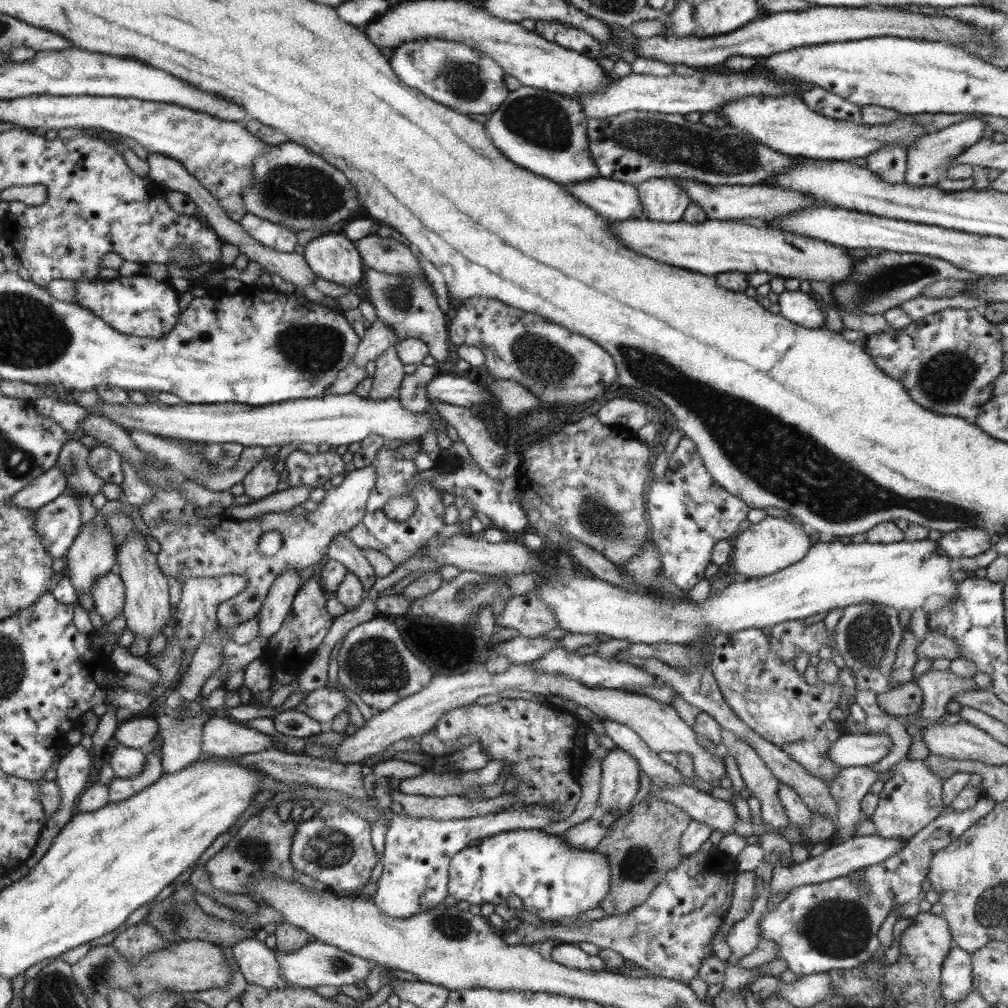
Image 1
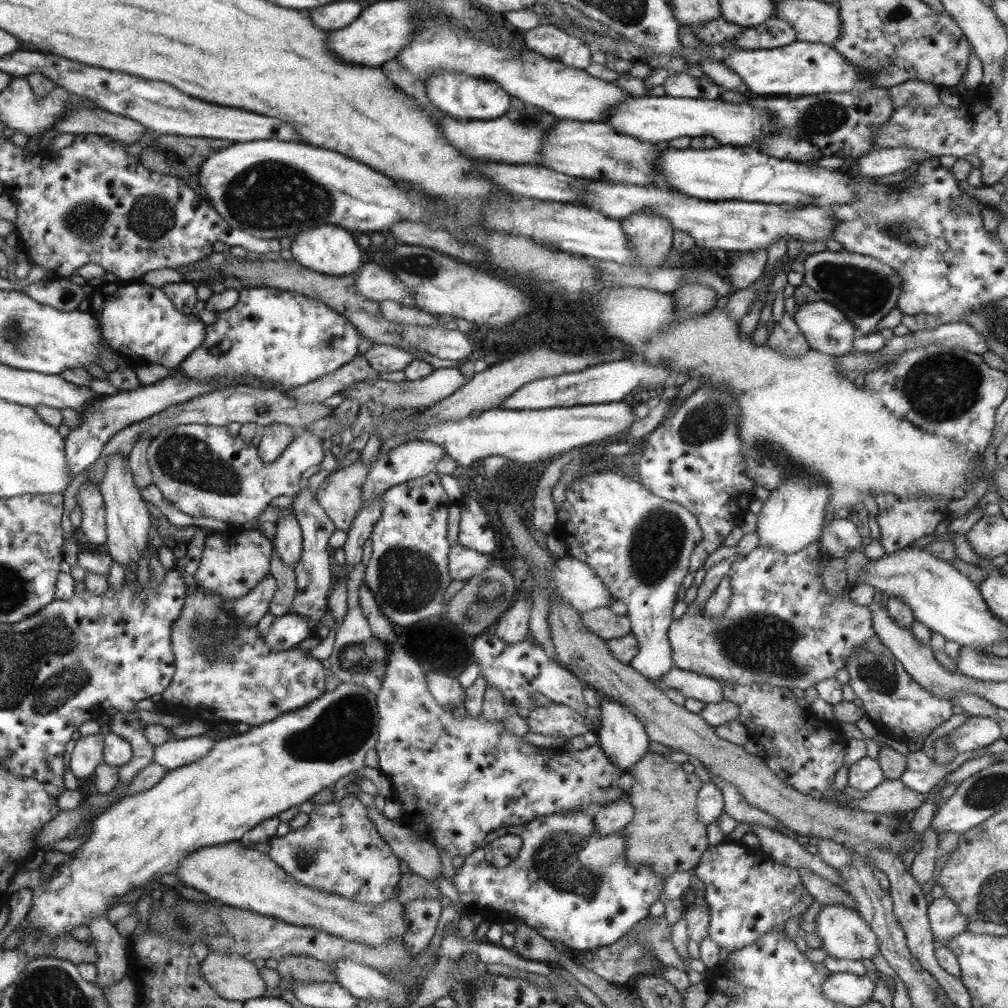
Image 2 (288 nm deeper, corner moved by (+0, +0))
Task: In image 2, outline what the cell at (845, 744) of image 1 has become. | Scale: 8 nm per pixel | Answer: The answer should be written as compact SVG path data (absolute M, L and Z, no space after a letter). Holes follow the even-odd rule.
M969 716L969 720L955 728L949 736L949 746L959 752L973 752L977 748L985 748L991 742L997 742L1001 738L999 722L993 718L981 718L981 716Z

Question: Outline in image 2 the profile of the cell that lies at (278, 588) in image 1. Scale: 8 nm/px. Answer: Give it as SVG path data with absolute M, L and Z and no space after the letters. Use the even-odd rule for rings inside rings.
M287 516L283 520L277 520L275 524L277 524L277 532L273 538L273 548L277 550L277 554L283 558L287 566L295 568L303 546L301 526L295 516Z

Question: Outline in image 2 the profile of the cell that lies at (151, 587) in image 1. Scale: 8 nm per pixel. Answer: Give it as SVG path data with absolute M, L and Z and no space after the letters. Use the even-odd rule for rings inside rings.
M109 456L109 460L105 460L105 466L109 466L109 472L105 472L105 480L101 480L99 488L101 488L101 496L103 496L103 502L105 502L105 522L107 522L107 540L105 540L105 546L109 550L109 556L113 558L113 562L119 562L125 566L127 570L127 564L129 562L135 562L137 564L137 558L145 546L145 540L147 540L147 528L149 528L149 514L147 514L147 508L145 508L145 502L141 500L133 480L131 480L131 472L129 472L129 466L127 466L127 460L129 458L123 458L123 456Z

